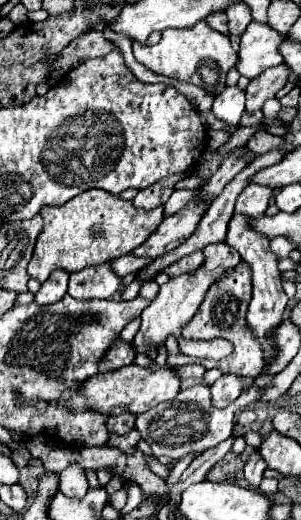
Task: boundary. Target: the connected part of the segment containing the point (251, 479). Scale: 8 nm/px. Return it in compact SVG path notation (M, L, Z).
M256 453L256 455L246 463L246 467L244 467L244 477L246 477L246 481L248 481L250 485L260 485L264 469L266 469L266 463L264 463L264 461L260 459L260 455Z

